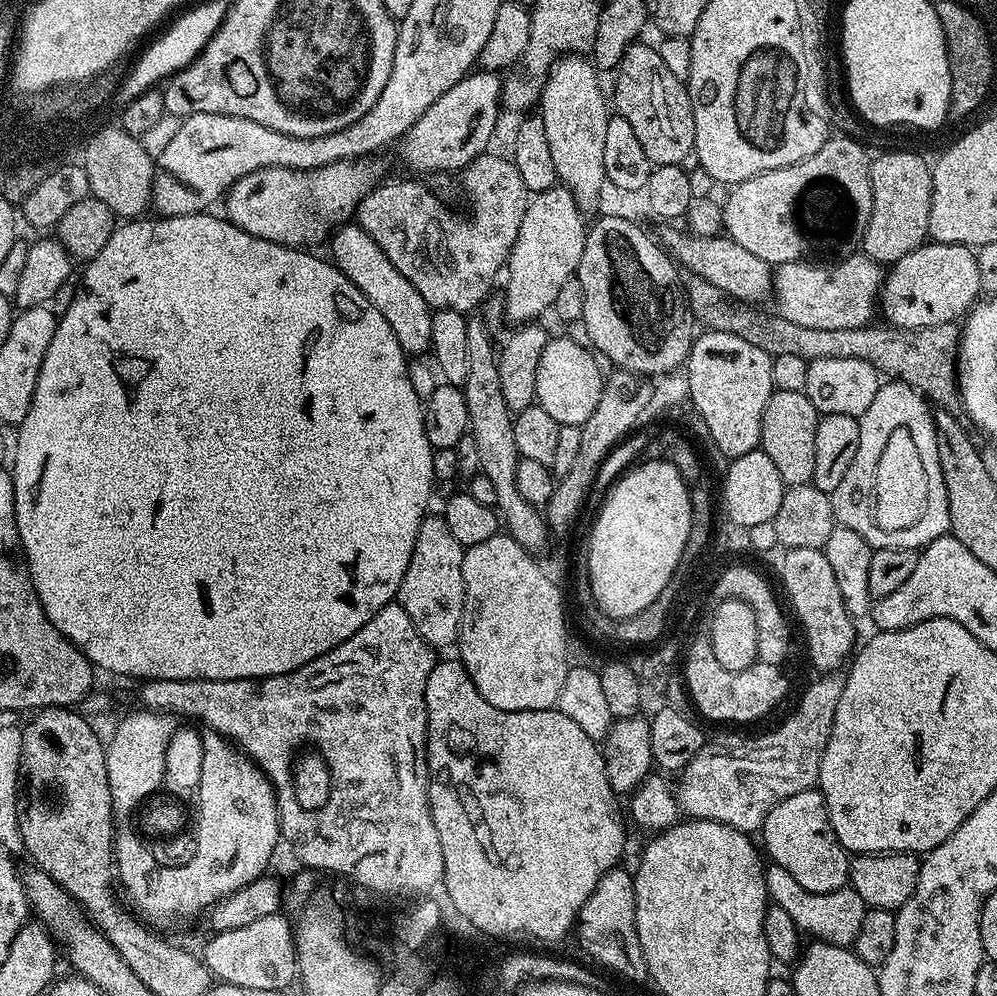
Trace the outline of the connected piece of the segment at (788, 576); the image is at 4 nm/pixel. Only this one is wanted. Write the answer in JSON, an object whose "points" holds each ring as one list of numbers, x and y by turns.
{"points":[[787,549,780,564,780,580,784,583,784,592,804,627,804,640,808,643,808,656,817,668,817,673,832,674,845,667,846,661,857,647,854,617,846,610,842,602,842,593,838,591,838,582,834,579,834,570,826,562,823,550]]}

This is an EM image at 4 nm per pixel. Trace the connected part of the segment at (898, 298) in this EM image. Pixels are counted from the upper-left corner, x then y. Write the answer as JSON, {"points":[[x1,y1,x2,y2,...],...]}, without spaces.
{"points":[[925,242,918,250,910,250,906,258,898,258,898,262,887,269,884,287,880,290,878,308,882,316,884,312,885,318,888,319,885,321,893,328,942,326,959,321,981,296,980,271,973,249,967,248,964,244]]}

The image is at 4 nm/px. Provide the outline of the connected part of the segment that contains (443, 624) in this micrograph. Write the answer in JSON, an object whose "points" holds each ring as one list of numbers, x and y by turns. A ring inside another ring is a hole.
{"points":[[429,514,418,526,418,538,414,542,414,554,410,554,410,566,402,574,402,586,396,592,396,600,406,610,414,630,433,650,448,648,460,639,460,629,464,624,464,579,462,578,462,558,464,545,450,534,443,515]]}

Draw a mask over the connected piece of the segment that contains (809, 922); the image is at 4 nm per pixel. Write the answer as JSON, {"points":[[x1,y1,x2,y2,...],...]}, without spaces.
{"points":[[780,878,780,881,771,889,770,900,772,904,782,906,782,910,786,910,790,918,794,918,801,933,808,935,809,932,813,941,822,944,852,948,862,930,866,905,863,898,850,886,826,894,814,894,806,890,806,886,798,886,798,882]]}

